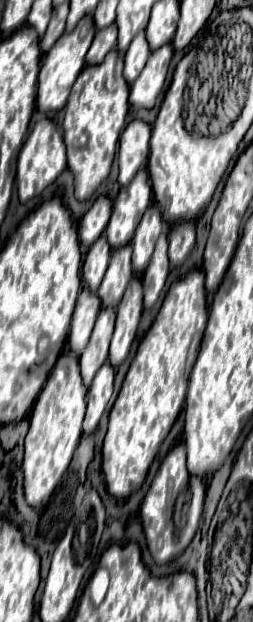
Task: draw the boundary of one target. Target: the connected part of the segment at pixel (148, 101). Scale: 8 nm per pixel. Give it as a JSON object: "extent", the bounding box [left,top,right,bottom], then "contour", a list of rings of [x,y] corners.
{"extent":[129,45,173,109],"contour":[[[163,45],[161,49],[153,51],[143,73],[137,77],[137,81],[131,85],[129,103],[135,109],[153,109],[159,93],[163,91],[167,69],[173,57],[173,47]]]}

